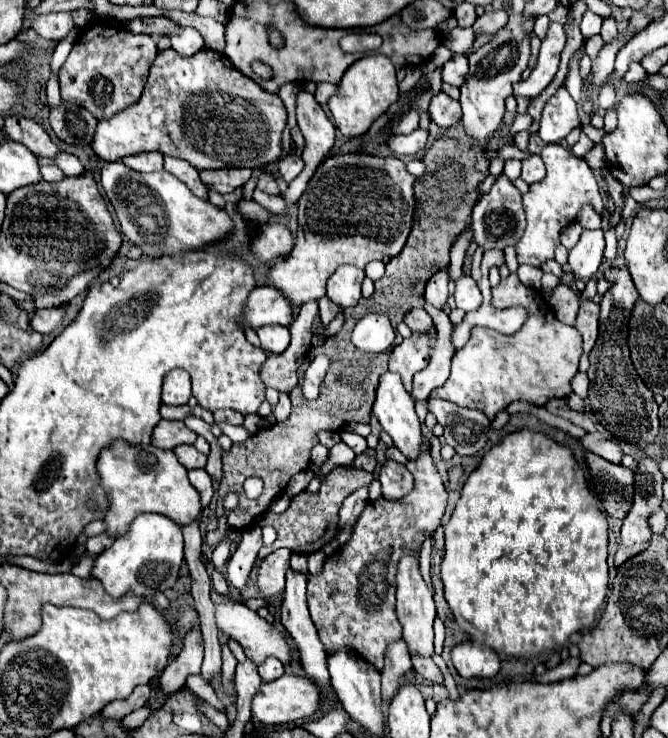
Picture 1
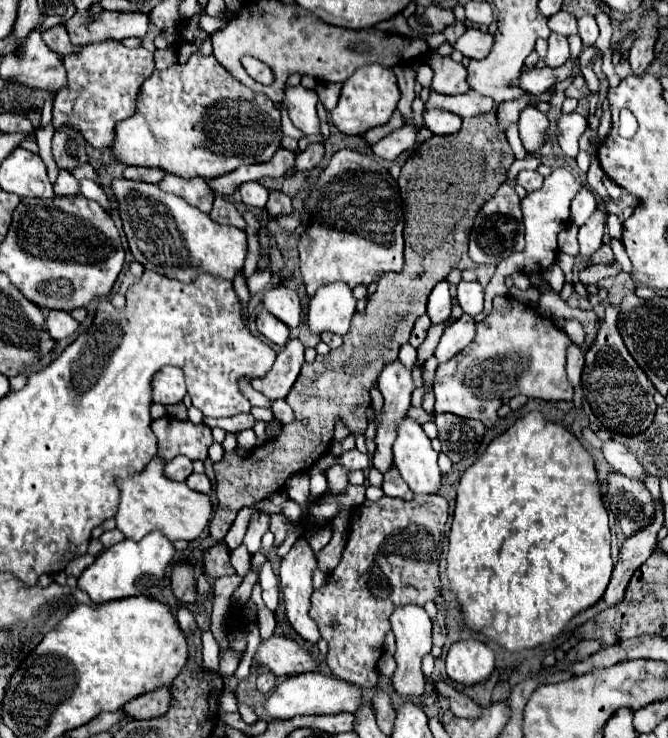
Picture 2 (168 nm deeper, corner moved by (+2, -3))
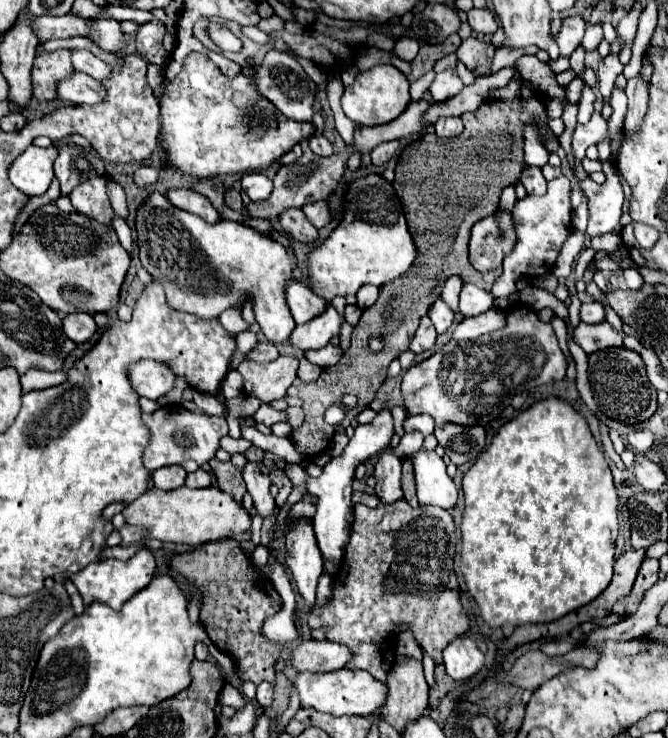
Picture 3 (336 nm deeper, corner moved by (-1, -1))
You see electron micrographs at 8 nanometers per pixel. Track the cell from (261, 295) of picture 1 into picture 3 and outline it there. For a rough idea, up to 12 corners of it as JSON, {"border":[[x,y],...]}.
{"border":[[288,285],[288,307],[296,325],[326,311],[326,299],[308,285]]}

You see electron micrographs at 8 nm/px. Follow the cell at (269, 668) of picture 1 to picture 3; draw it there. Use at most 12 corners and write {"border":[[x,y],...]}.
{"border":[[258,685],[256,701],[264,709],[272,705],[272,685]]}

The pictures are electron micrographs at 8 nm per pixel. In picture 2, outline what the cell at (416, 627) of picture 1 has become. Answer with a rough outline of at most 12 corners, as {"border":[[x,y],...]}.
{"border":[[401,605],[391,615],[403,697],[425,691],[421,659],[431,653],[433,623],[425,607]]}

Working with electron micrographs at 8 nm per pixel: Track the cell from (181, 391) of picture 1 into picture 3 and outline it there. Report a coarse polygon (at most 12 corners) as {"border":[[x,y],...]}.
{"border":[[140,359],[128,377],[140,397],[158,399],[174,387],[160,361]]}

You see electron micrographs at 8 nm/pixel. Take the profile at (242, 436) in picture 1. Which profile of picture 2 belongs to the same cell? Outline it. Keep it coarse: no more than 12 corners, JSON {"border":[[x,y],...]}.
{"border":[[254,431],[237,433],[237,447],[251,451],[257,447]]}

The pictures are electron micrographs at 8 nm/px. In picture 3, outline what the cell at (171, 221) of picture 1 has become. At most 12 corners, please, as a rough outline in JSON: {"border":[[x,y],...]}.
{"border":[[154,191],[142,267],[200,319],[252,301],[270,343],[296,323],[282,243]]}

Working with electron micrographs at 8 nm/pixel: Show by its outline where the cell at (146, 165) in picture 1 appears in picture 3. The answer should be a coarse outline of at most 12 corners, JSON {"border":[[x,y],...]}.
{"border":[[140,165],[134,173],[138,187],[154,185],[160,177],[160,169]]}

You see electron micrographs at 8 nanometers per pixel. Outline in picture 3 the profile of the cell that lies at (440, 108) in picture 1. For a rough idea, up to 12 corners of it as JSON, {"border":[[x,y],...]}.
{"border":[[440,117],[438,137],[456,137],[464,125],[460,117]]}

